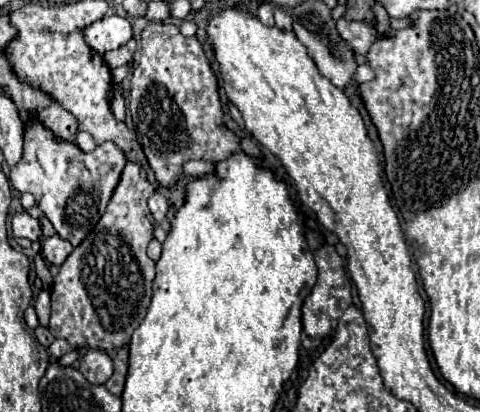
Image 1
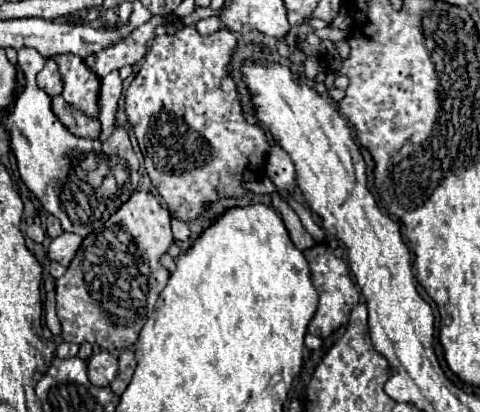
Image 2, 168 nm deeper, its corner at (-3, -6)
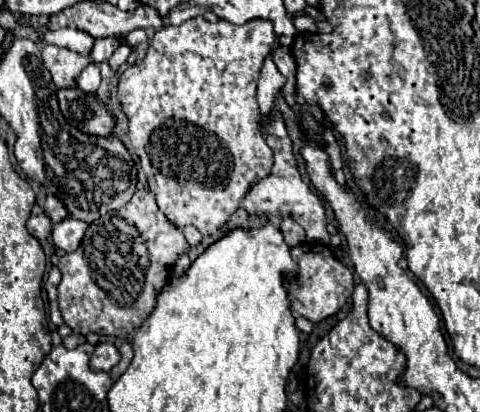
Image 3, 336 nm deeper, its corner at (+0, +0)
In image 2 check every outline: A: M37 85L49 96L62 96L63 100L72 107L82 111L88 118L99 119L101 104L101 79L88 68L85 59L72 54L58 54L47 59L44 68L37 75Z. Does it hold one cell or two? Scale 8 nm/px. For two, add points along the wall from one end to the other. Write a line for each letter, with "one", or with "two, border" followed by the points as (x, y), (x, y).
A: two, border (52, 58), (57, 66), (62, 83), (62, 89), (59, 94)

